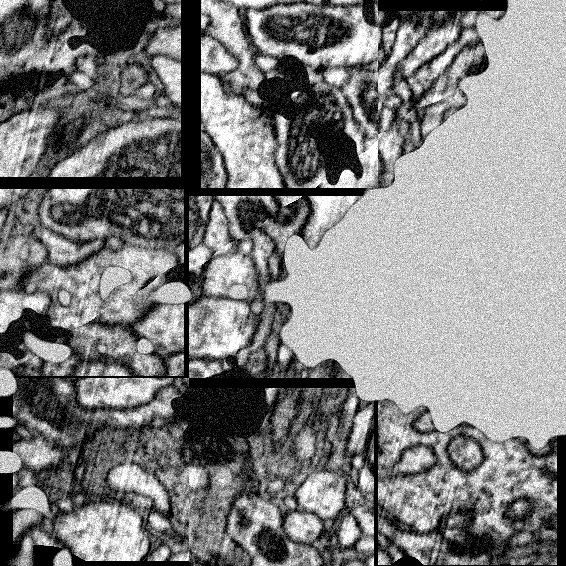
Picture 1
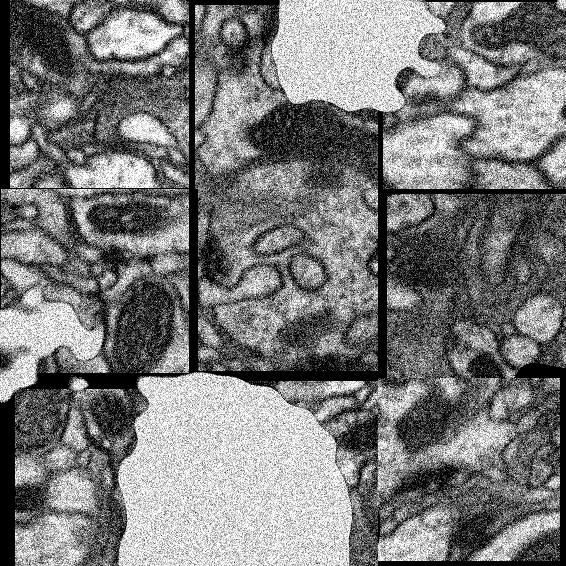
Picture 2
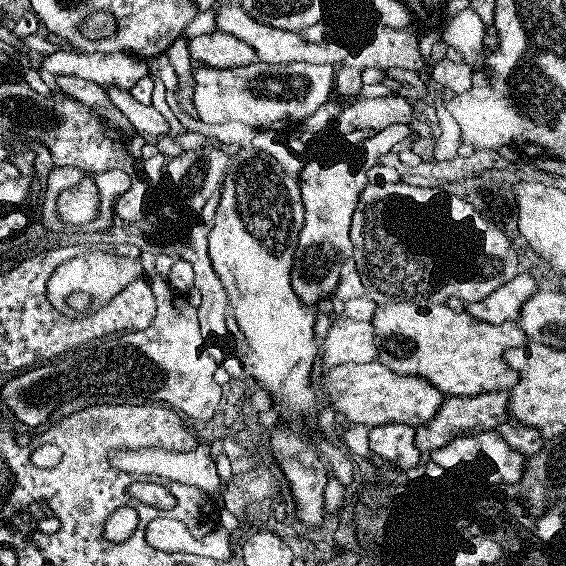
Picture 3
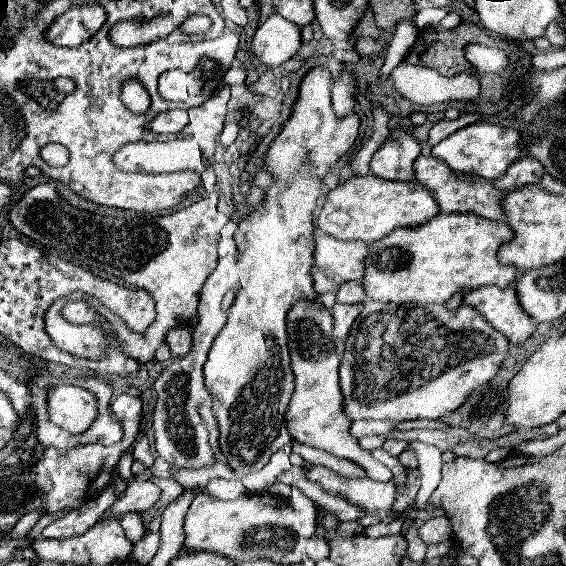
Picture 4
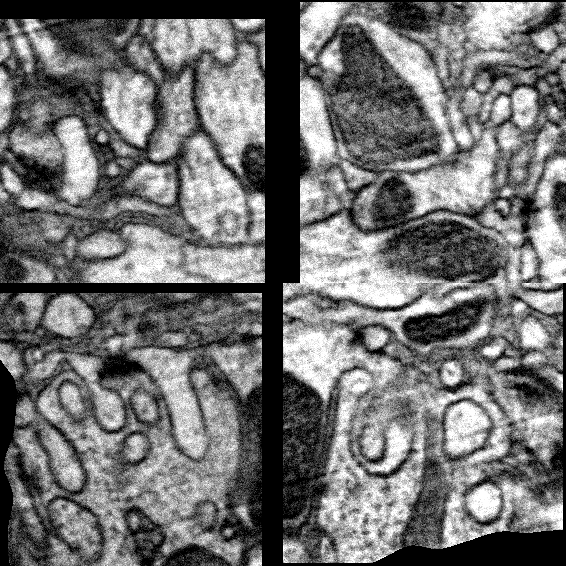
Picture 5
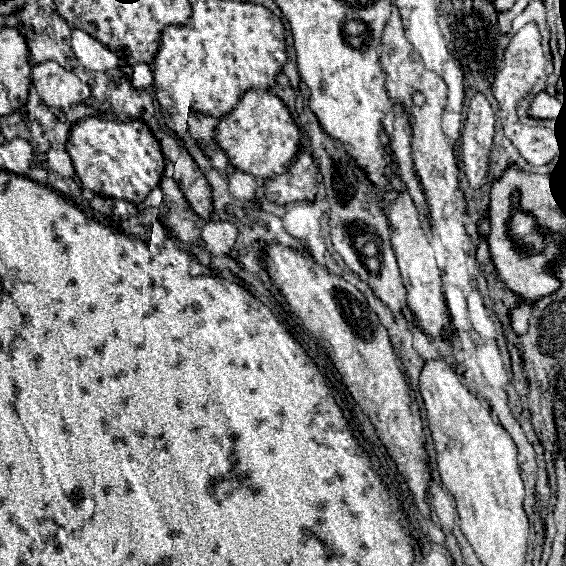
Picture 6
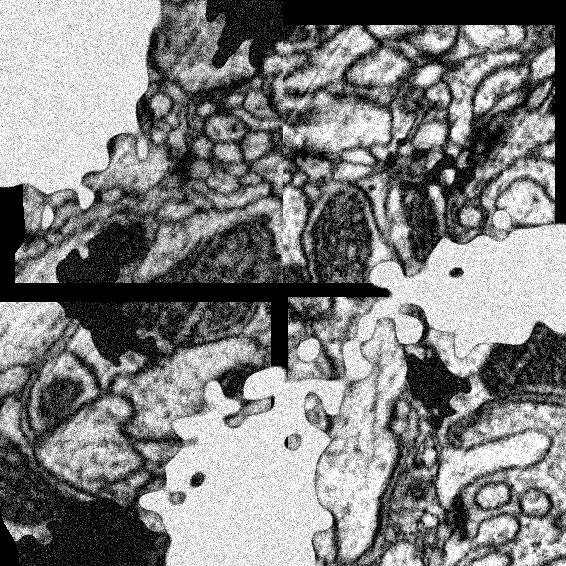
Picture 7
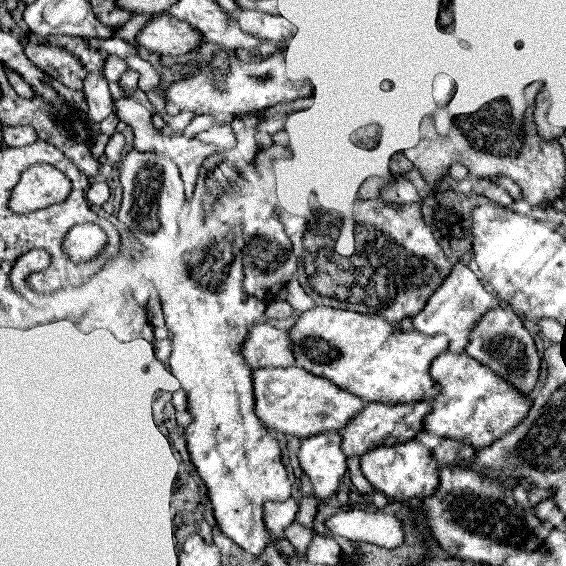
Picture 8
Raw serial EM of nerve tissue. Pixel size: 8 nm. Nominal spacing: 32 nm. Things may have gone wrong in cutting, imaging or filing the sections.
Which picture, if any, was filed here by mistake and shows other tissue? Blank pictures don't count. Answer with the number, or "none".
6

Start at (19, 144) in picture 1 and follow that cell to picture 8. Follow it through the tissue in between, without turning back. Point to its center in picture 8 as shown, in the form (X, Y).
(541, 274)

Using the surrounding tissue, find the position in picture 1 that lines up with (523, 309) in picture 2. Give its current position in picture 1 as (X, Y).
(308, 485)

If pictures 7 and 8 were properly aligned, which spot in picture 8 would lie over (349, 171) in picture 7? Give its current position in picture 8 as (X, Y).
(214, 136)

